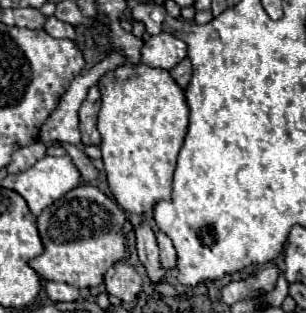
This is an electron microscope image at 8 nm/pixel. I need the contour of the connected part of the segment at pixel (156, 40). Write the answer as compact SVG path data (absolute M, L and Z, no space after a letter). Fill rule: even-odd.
M167 31L151 37L141 51L141 63L161 69L171 69L185 57L187 57L187 43Z

